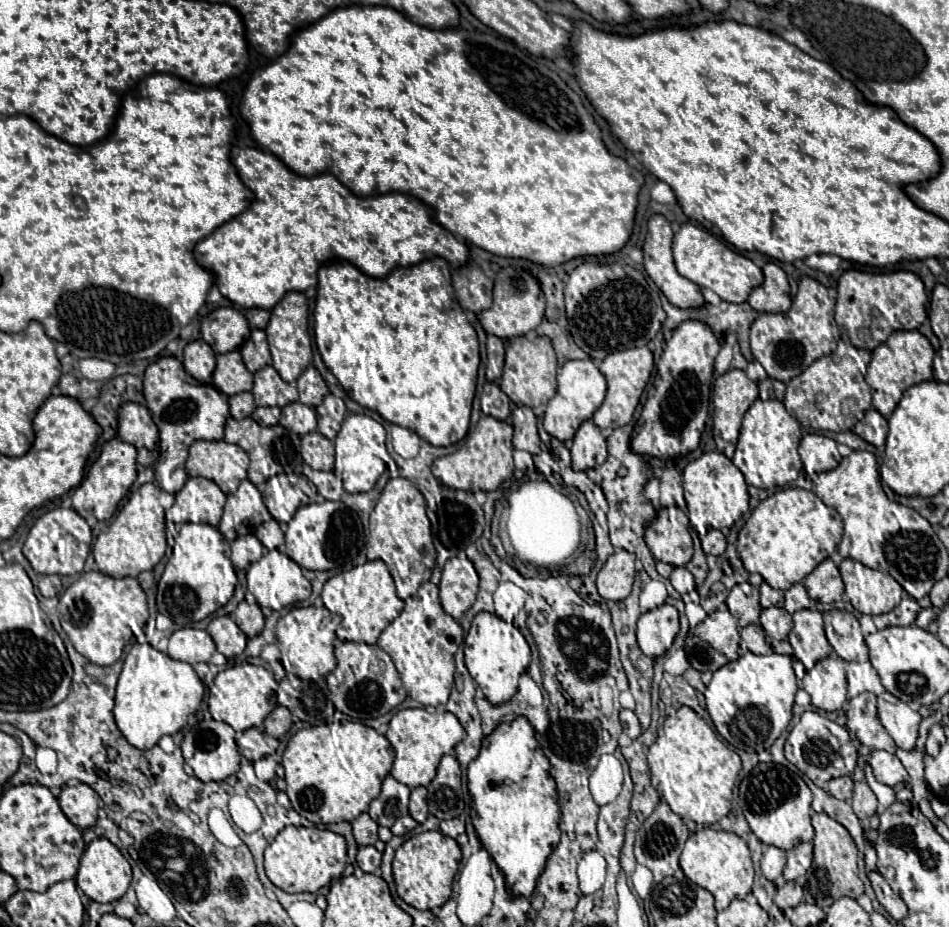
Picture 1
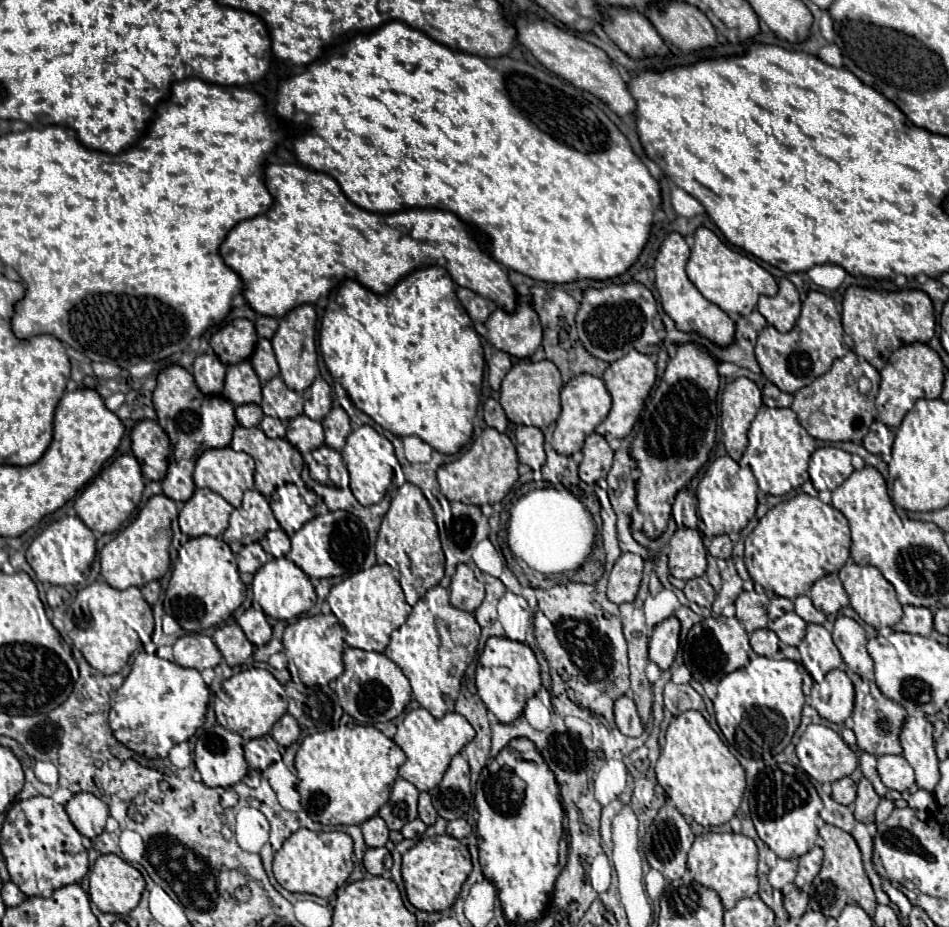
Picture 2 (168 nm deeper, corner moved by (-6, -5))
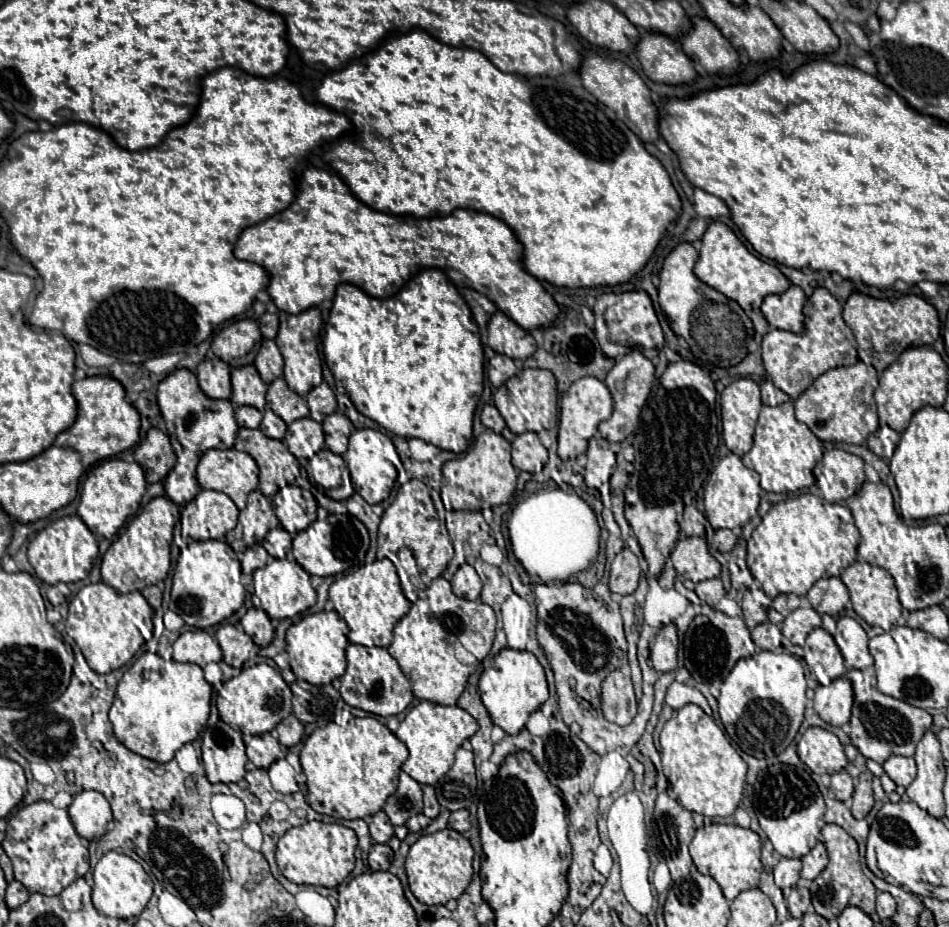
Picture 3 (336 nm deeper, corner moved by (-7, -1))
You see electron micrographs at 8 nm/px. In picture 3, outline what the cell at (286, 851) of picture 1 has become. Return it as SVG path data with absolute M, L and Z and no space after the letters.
M308 821L300 827L292 827L278 841L276 863L280 873L298 885L320 885L320 887L338 887L354 869L354 851L358 839L356 833L344 825Z

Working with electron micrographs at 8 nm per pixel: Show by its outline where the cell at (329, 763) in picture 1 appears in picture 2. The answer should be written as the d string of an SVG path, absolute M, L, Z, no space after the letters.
M349 723L337 729L309 735L303 739L295 755L297 791L301 795L301 807L313 821L319 821L323 825L361 825L367 819L375 817L377 811L387 803L393 783L397 779L397 769L405 763L405 759L407 757L403 749L371 725Z

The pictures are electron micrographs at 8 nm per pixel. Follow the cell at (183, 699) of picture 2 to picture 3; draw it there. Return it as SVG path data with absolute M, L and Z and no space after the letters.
M146 651L134 661L118 683L110 709L114 735L130 751L158 763L168 763L174 753L184 743L192 743L206 725L210 715L210 699L212 685L204 679L198 665L164 661L160 655Z

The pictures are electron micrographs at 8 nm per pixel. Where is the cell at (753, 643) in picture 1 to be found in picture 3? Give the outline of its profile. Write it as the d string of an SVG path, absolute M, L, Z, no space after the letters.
M764 621L760 625L756 625L751 631L752 641L756 643L756 647L766 649L766 651L776 651L782 645L782 633L778 629L778 625Z

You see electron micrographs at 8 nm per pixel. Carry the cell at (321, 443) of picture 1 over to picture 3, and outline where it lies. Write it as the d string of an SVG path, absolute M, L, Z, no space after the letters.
M326 447L310 459L308 479L312 485L316 485L322 493L326 493L332 499L346 499L354 493L352 483L348 483L346 477L344 459Z

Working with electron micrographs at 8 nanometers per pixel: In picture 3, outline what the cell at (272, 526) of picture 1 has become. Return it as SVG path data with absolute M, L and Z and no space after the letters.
M282 523L279 526L268 531L262 546L266 547L266 551L272 555L272 557L278 557L278 559L284 559L292 547L292 539L295 535L290 535L288 531L282 529Z

